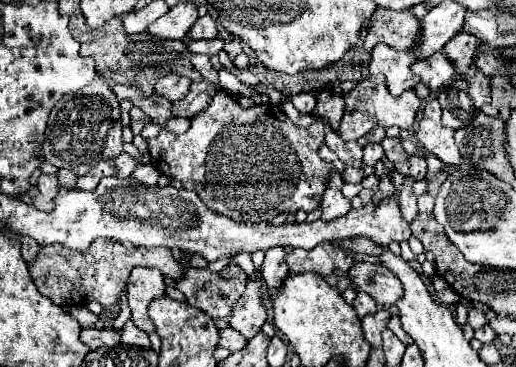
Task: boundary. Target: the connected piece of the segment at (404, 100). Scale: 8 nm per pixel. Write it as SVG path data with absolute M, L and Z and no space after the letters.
M373 75L373 77L363 79L361 83L355 83L355 89L349 91L349 93L345 93L343 99L345 99L345 115L343 115L343 121L341 121L339 135L345 141L355 141L355 139L367 135L377 125L379 127L397 125L401 129L409 129L413 125L415 115L417 115L419 105L421 105L421 97L417 97L417 93L413 89L405 91L399 97L393 97L387 91L383 75Z

